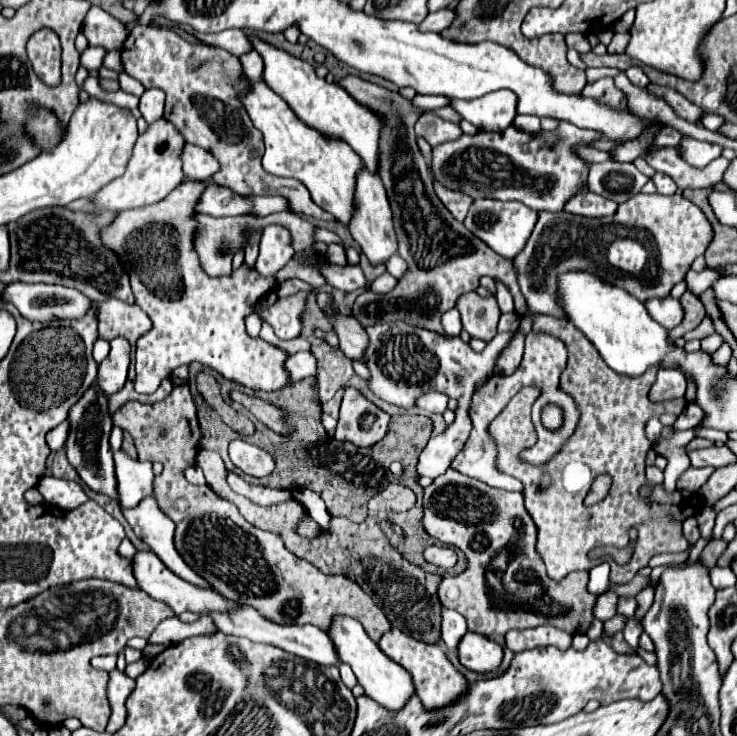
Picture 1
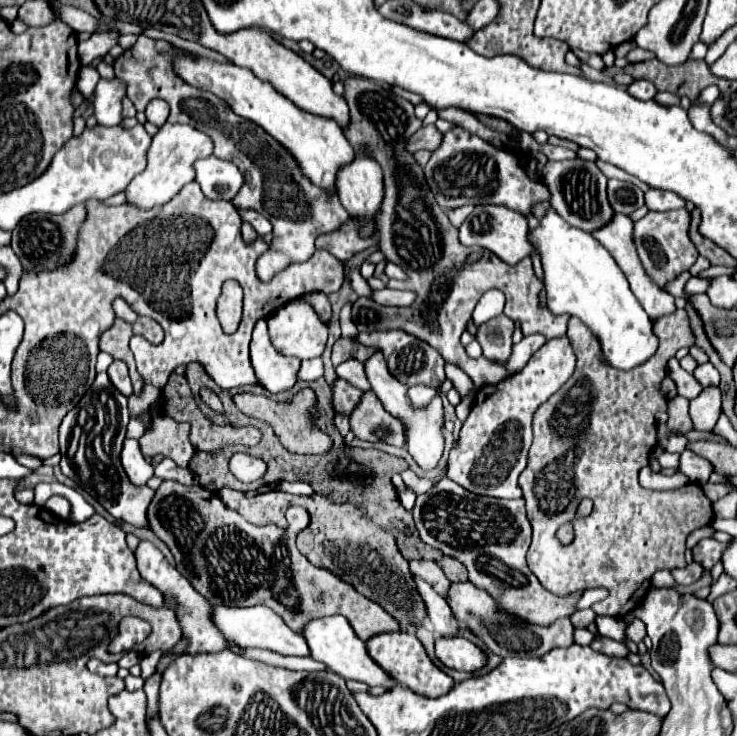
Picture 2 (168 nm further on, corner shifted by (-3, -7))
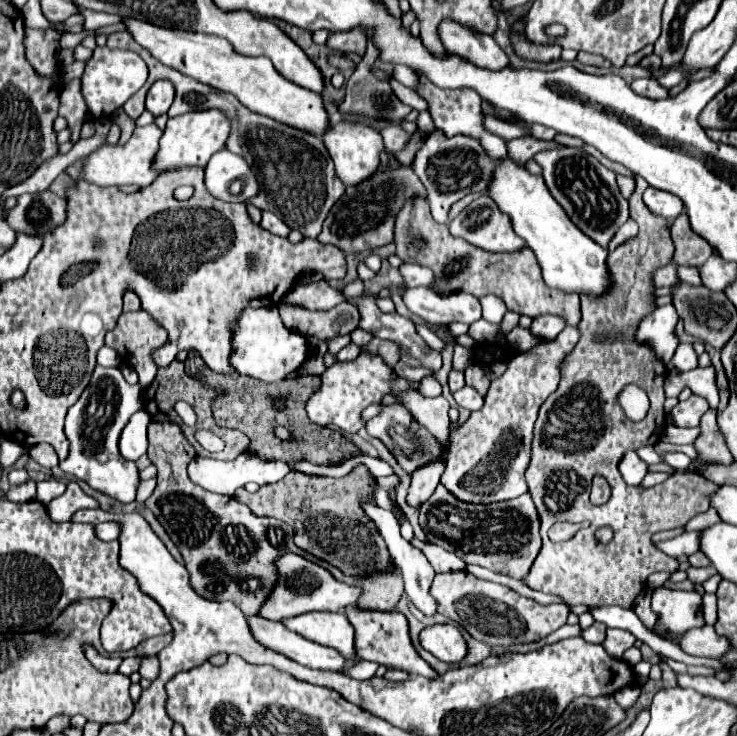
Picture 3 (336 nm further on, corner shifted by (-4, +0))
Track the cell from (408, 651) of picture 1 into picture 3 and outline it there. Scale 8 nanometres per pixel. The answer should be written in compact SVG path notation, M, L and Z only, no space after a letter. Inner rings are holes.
M347 606L345 616L355 628L355 652L361 660L371 660L387 668L405 670L409 674L419 674L427 678L437 678L437 672L415 652L409 638L409 624L399 612L379 612L379 610L359 610L359 606Z

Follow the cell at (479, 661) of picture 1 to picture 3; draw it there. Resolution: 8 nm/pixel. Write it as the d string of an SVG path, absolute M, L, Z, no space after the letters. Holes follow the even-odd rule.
M435 624L423 628L419 634L419 642L427 652L447 664L457 664L467 654L465 640L453 624Z

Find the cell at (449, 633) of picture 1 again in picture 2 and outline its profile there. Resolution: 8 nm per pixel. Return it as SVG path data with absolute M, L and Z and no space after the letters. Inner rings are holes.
M416 577L416 585L418 585L418 591L422 593L422 599L426 601L428 619L430 619L430 625L434 627L436 637L456 637L460 631L460 623L454 617L448 601L438 593L434 593L434 589L430 589L430 585L426 585L418 577Z

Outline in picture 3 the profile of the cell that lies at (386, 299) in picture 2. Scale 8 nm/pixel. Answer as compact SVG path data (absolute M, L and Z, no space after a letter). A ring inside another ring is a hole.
M409 288L405 292L405 304L415 316L429 324L473 324L481 320L481 304L467 292L453 292L443 298L429 288Z

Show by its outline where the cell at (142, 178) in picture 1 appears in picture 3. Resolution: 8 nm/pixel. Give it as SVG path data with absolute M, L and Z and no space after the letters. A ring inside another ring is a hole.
M199 110L181 114L167 120L165 134L161 138L161 148L155 158L157 170L177 170L183 166L205 166L209 158L225 148L225 142L231 132L231 122L221 110Z

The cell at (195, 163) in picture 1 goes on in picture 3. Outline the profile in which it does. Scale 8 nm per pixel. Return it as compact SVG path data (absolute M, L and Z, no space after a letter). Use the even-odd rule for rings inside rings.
M219 150L211 156L205 168L205 182L209 192L225 202L249 202L259 192L257 176L251 172L249 164L229 150ZM235 180L243 182L239 194L231 194L229 190Z

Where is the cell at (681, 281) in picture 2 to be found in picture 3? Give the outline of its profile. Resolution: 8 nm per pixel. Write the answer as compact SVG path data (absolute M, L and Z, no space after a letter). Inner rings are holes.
M675 262L663 266L661 270L655 270L655 276L651 278L653 284L655 284L657 288L661 288L661 286L673 286L673 284L677 282L677 272L675 272L675 270L677 270Z

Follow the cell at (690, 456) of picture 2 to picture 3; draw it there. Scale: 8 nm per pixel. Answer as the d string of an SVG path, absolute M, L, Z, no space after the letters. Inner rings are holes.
M667 452L667 454L663 454L663 462L669 464L671 468L675 468L675 470L685 470L691 460L683 452Z

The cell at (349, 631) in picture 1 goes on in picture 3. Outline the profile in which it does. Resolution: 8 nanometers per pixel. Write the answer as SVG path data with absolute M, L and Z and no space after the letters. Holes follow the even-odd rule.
M307 612L285 618L281 624L311 642L335 648L341 654L347 654L347 658L357 658L353 644L355 632L343 612Z

